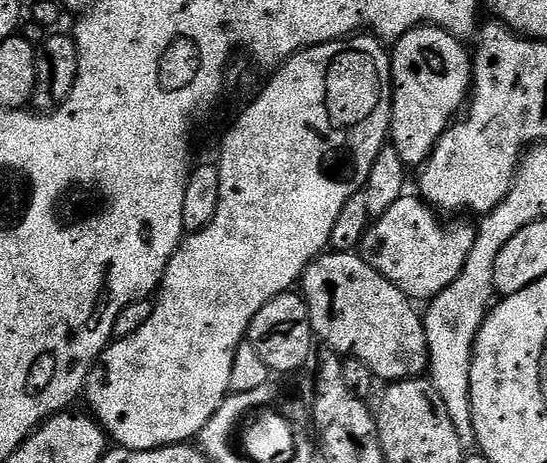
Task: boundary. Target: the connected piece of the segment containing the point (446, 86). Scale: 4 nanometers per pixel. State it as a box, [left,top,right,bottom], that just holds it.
[390,26,472,166]

